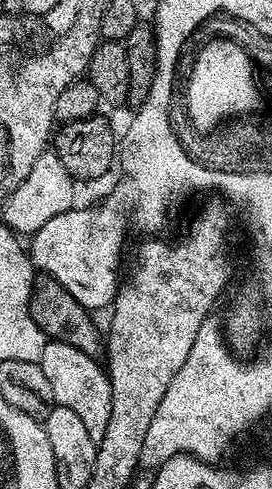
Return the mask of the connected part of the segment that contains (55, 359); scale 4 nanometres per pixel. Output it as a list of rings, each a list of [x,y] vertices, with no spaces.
[[[53,339],[47,340],[40,364],[44,375],[48,375],[54,405],[63,405],[76,411],[94,442],[104,439],[104,430],[108,428],[108,415],[112,415],[112,391],[107,370],[84,351]]]

